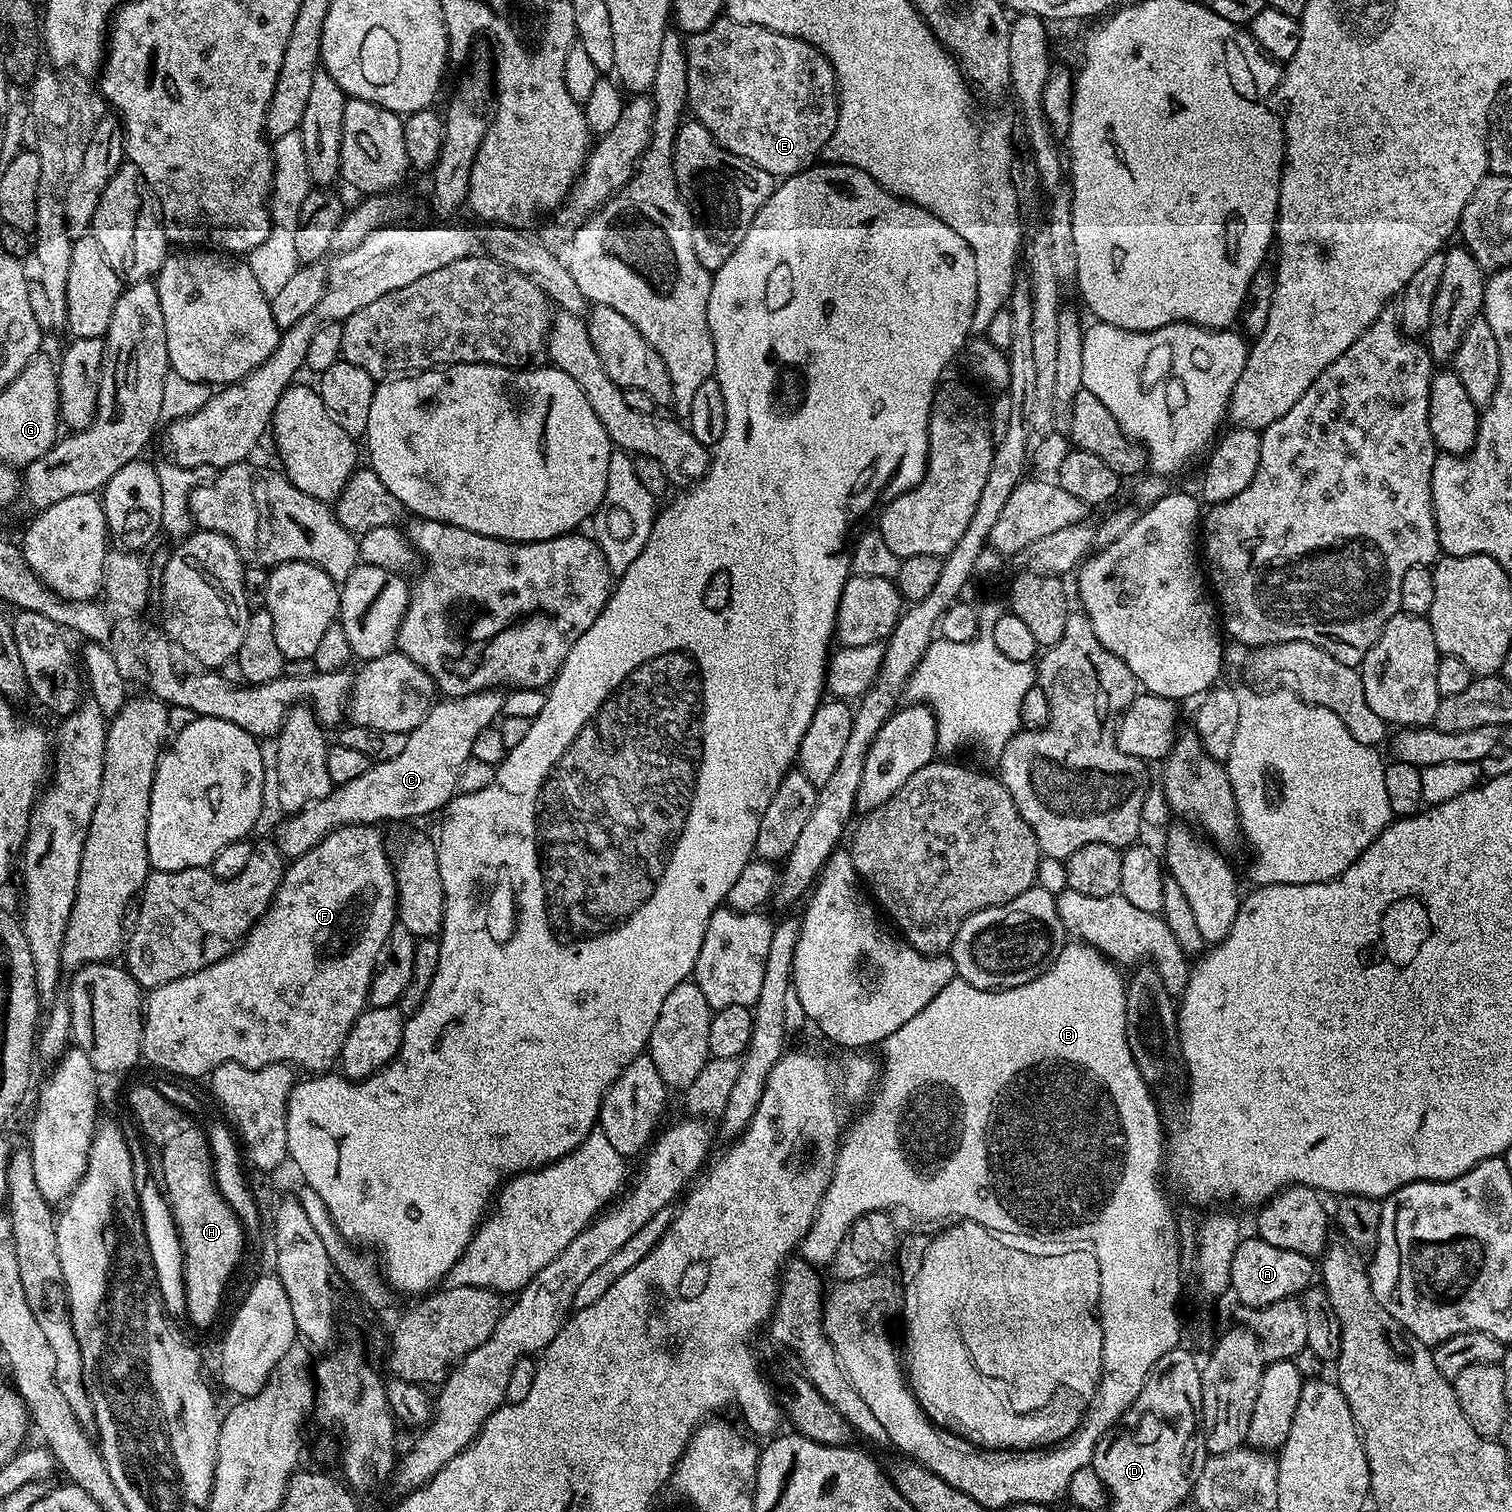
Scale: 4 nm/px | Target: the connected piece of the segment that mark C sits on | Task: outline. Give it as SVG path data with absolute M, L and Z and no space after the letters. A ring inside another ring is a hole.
M493 690L491 692L475 692L474 694L466 694L465 696L453 696L451 698L444 698L439 701L435 706L426 714L426 718L419 724L413 731L408 733L408 741L406 742L406 750L402 750L402 754L396 755L389 760L377 760L367 770L366 774L362 774L362 778L353 778L351 782L345 784L338 784L333 787L332 793L326 798L322 798L318 802L314 802L310 806L303 808L301 812L294 812L283 817L284 821L276 828L274 839L278 850L289 861L298 859L302 854L306 854L314 846L318 846L318 842L322 842L322 838L326 838L335 828L342 828L345 824L371 824L373 826L379 825L379 820L412 820L415 816L428 816L431 812L439 813L441 809L447 805L448 801L453 796L457 795L458 789L456 783L458 776L462 772L462 766L468 759L472 758L472 743L474 738L478 738L478 734L483 728L491 728L497 723L498 717L504 711L504 697L505 693L500 690Z

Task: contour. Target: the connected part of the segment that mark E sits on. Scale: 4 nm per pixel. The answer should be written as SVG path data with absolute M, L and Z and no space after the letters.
M727 14L721 15L706 30L693 32L687 37L684 53L686 54L686 86L688 87L688 108L693 112L695 123L706 126L712 137L722 145L730 154L758 166L758 170L766 170L766 174L777 178L787 178L811 168L817 163L818 157L823 153L824 147L830 142L834 134L834 126L838 126L838 114L840 113L840 98L836 87L836 71L832 69L832 63L825 58L820 51L805 40L799 40L796 36L778 34L766 26L758 26L750 22L734 22Z

